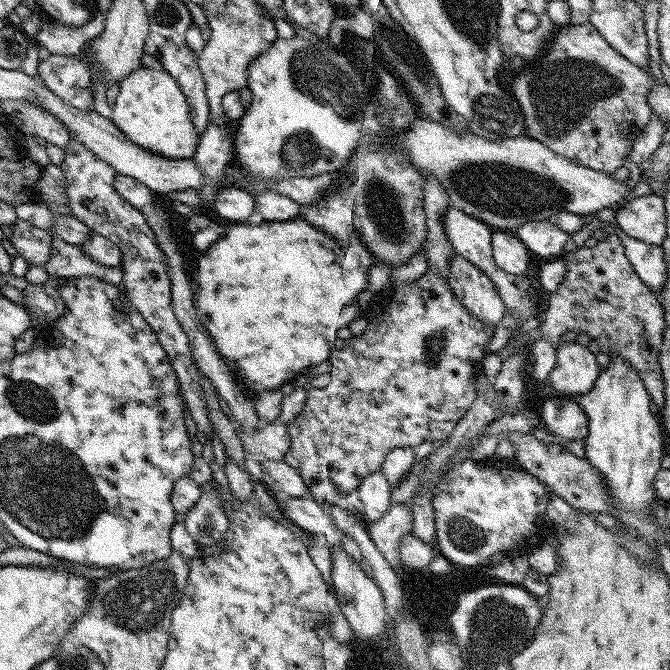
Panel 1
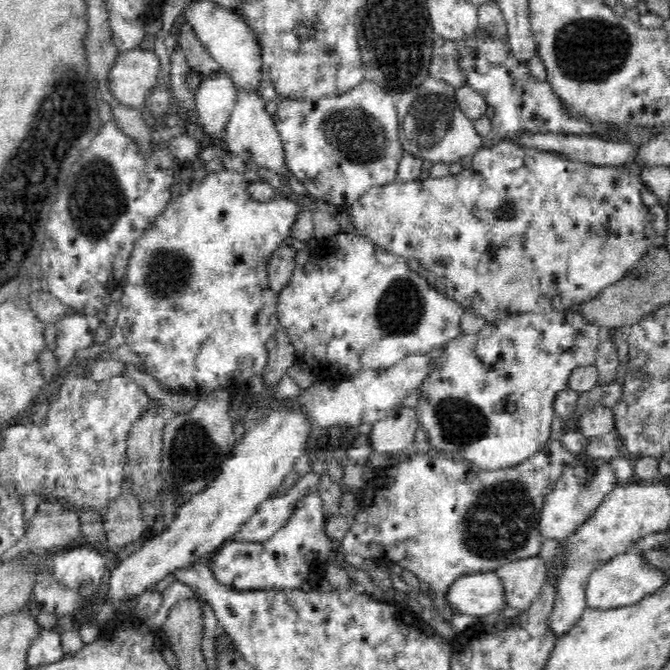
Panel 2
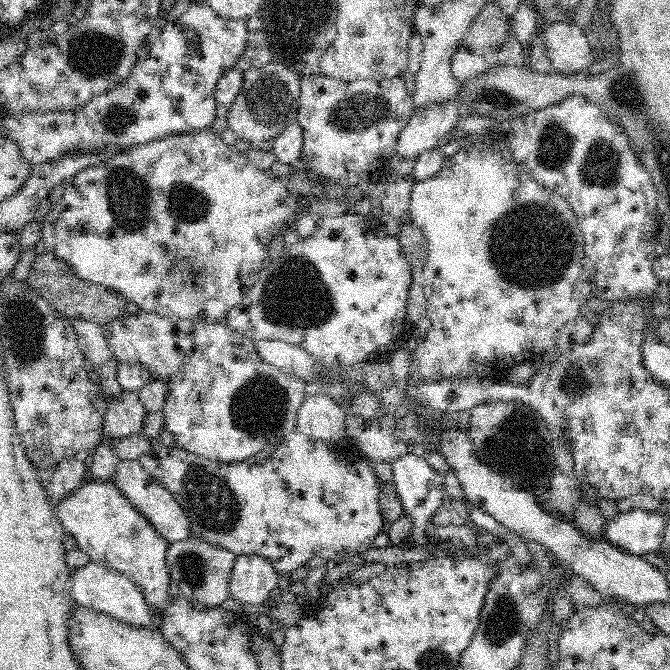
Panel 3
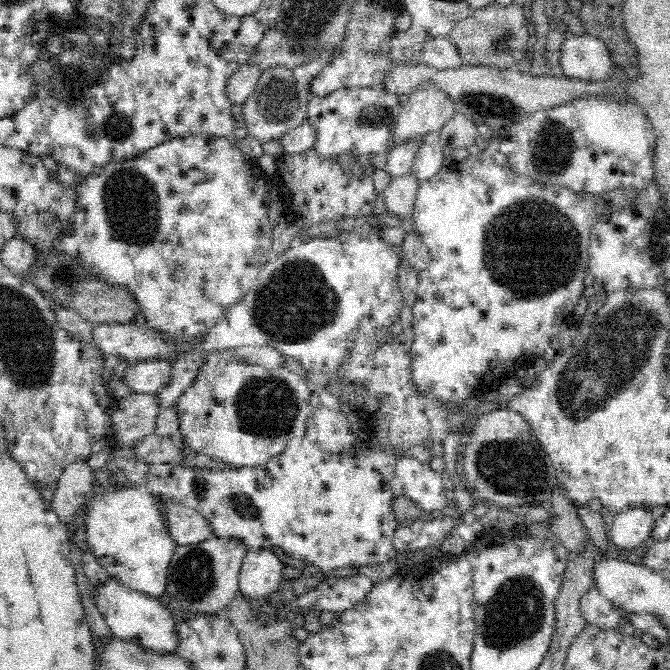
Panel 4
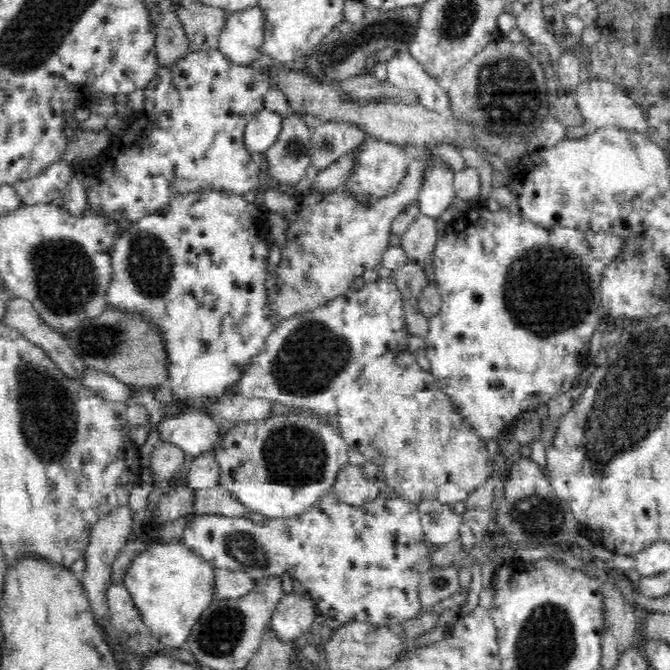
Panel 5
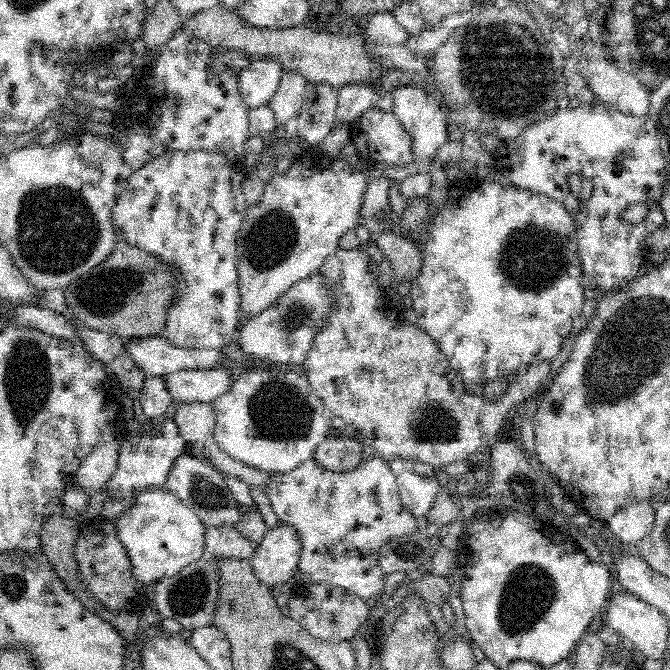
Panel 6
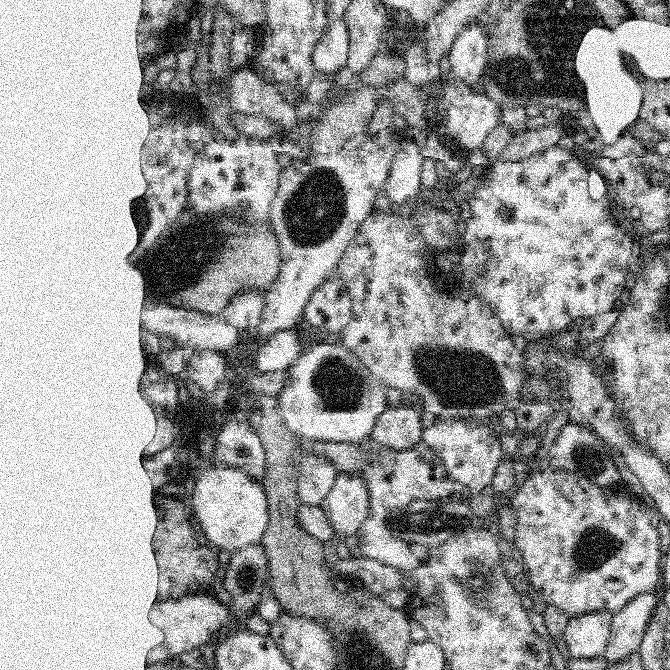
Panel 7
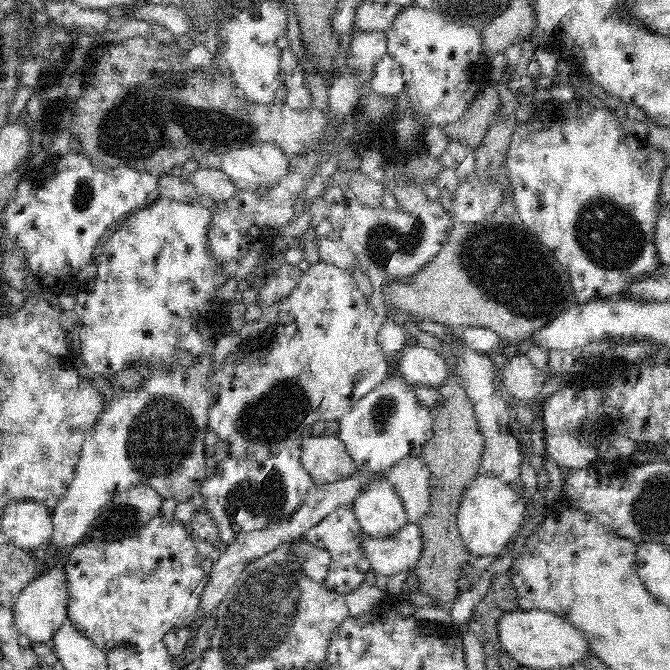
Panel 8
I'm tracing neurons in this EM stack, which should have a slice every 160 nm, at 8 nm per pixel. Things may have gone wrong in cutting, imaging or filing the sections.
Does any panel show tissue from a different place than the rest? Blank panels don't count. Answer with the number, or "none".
1

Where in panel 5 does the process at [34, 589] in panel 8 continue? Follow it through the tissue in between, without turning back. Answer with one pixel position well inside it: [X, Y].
[665, 659]

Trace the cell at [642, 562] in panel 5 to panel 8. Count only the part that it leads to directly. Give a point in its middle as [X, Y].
[28, 524]

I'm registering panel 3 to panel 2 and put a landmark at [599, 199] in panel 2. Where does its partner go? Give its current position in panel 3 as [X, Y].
[96, 193]

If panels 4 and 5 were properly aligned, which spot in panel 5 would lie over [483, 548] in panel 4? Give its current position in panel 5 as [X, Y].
[508, 588]

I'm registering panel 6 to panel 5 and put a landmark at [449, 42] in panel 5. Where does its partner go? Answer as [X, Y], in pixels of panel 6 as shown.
[443, 0]

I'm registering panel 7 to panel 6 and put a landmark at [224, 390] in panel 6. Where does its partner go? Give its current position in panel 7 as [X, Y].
[274, 361]

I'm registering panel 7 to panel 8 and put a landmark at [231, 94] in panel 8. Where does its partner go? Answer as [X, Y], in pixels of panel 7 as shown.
[493, 48]

